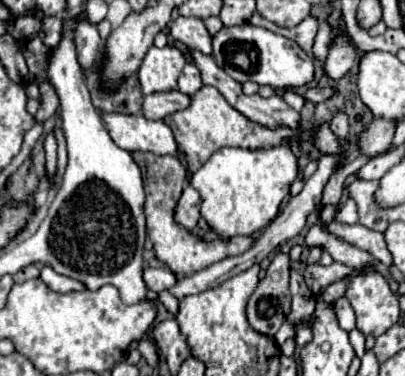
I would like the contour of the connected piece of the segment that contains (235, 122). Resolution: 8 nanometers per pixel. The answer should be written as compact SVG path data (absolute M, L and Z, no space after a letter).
M202 86L192 96L192 104L186 110L166 116L164 122L174 132L174 140L178 144L180 154L186 158L190 172L196 172L200 166L204 166L208 162L208 158L224 146L238 146L238 148L246 148L246 150L288 146L294 152L294 156L300 154L300 134L302 134L300 128L286 128L286 126L268 128L258 122L252 122L244 114L240 114L236 108L232 108L226 102L226 98L212 86Z

